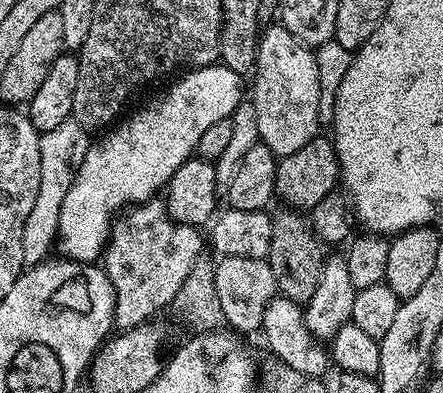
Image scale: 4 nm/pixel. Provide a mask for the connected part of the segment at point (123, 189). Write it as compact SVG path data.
M220 61L209 67L186 70L177 78L172 80L174 83L162 95L155 96L146 107L139 108L130 119L122 118L116 126L106 130L98 143L97 140L90 142L83 161L77 166L77 176L67 189L67 195L63 197L63 209L59 209L59 227L55 244L58 256L75 263L92 263L100 260L105 244L109 241L109 232L115 216L136 204L154 198L168 184L175 169L179 169L183 161L194 158L199 137L203 137L204 131L210 125L216 125L217 122L229 118L243 101L242 75L235 73L235 69L225 66Z

